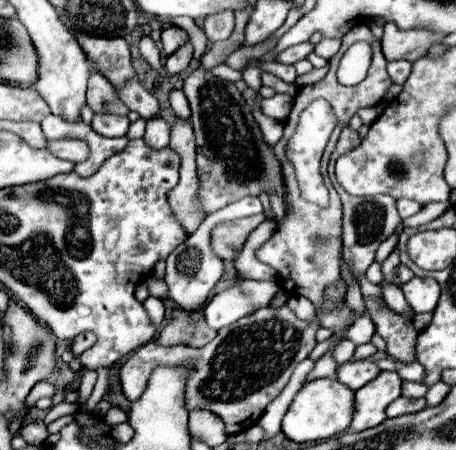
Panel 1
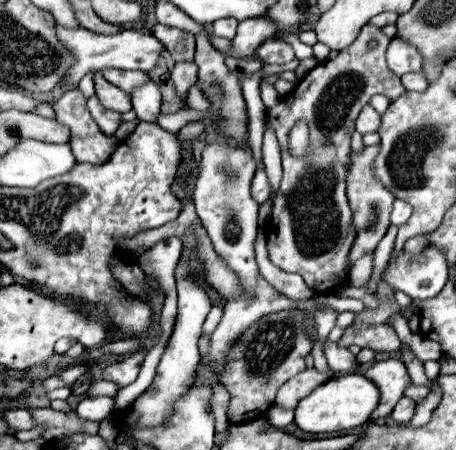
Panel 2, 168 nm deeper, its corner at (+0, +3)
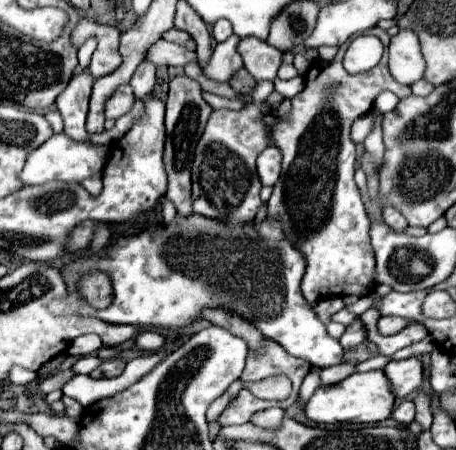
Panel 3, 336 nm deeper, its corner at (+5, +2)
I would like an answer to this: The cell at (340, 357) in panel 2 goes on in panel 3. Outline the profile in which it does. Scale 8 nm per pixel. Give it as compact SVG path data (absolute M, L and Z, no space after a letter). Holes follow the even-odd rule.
M201 214L175 216L167 226L147 226L143 232L133 236L119 236L113 240L103 254L87 254L77 256L63 268L63 280L67 286L67 294L63 298L53 298L49 302L49 310L55 316L89 316L99 318L109 324L141 324L155 328L185 328L201 318L201 312L207 308L223 308L229 310L247 322L251 322L267 340L281 344L291 356L307 360L311 366L327 368L343 362L343 348L339 340L331 338L325 330L325 324L317 318L311 306L307 306L301 294L301 278L305 274L305 256L291 244L283 228L279 226L279 218L265 218L263 222L247 222L247 224L229 224L215 218L205 218ZM89 270L103 270L113 280L113 302L105 310L95 310L79 300L77 280Z

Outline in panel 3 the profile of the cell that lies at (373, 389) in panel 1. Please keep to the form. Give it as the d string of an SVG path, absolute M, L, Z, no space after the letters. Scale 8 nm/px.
M405 358L393 360L385 366L385 374L393 384L397 398L407 398L409 394L417 392L423 382L423 364L419 358Z

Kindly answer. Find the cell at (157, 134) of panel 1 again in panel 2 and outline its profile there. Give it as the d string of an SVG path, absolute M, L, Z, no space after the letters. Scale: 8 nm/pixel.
M150 81L148 85L142 85L140 89L136 89L136 93L132 93L132 107L138 115L138 119L148 121L148 123L156 123L158 115L160 115L160 105L162 105L162 97L158 87Z

